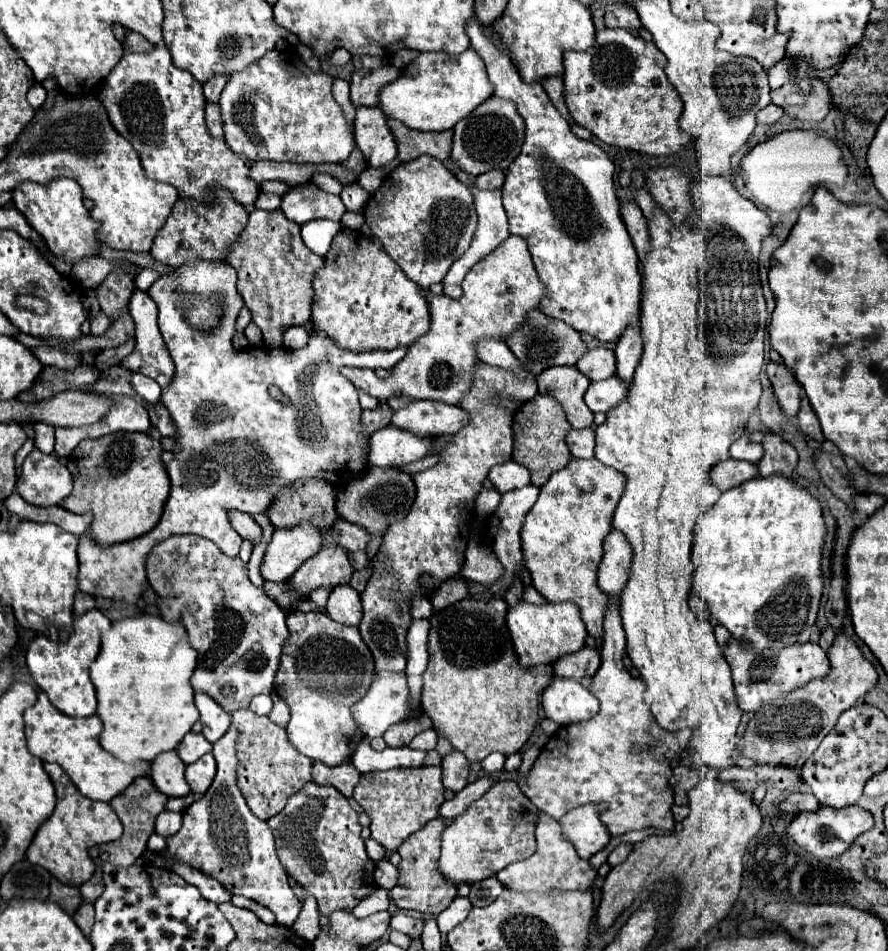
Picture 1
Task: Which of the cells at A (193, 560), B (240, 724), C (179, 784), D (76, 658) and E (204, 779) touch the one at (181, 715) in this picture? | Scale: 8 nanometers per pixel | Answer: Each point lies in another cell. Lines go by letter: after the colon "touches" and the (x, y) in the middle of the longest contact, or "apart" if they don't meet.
A: touches (189, 643)
B: apart
C: touches (160, 753)
D: touches (92, 663)
E: apart

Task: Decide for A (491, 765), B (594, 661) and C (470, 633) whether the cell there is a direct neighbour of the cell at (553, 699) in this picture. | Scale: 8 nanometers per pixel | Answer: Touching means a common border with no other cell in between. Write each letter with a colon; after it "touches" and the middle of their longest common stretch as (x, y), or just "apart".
A: apart
B: touches (568, 677)
C: touches (543, 690)

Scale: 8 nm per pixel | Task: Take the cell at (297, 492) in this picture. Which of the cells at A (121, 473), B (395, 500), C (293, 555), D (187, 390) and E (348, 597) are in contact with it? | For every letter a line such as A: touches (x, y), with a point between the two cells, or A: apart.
A: apart
B: touches (335, 504)
C: touches (302, 523)
D: touches (300, 481)
E: apart

